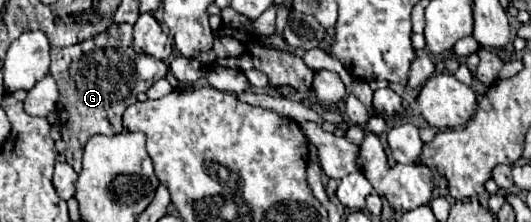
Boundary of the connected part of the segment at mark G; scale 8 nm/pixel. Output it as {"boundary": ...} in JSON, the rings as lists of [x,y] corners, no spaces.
{"boundary":[[[113,24],[105,34],[89,42],[69,48],[51,48],[51,74],[59,86],[57,116],[63,142],[67,144],[65,158],[75,172],[81,172],[81,156],[89,136],[123,132],[123,110],[137,100],[139,92],[147,92],[155,80],[167,74],[167,64],[133,50],[131,24]]]}

